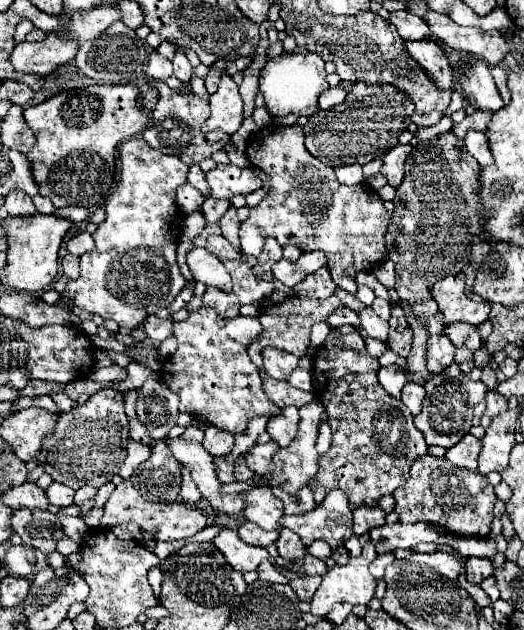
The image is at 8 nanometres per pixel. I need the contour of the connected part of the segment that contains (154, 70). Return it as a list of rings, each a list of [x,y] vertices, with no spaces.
[[[151,51],[151,53],[149,53],[147,77],[151,77],[151,79],[161,79],[161,81],[165,81],[169,87],[183,89],[183,83],[177,81],[177,77],[173,75],[173,65],[171,65],[171,61],[169,61],[167,57],[159,55],[157,51]]]

